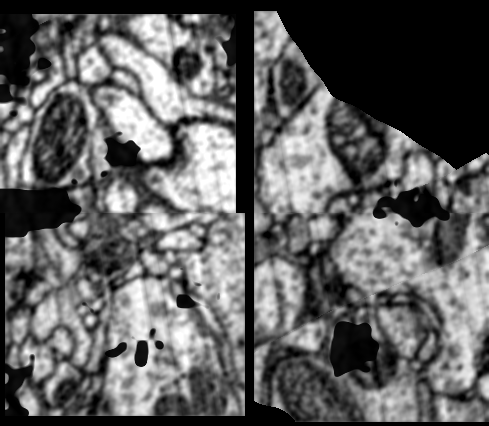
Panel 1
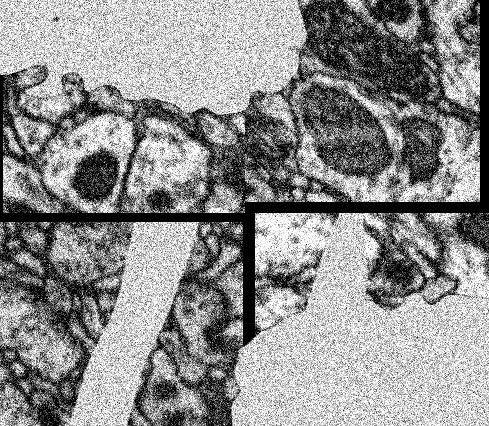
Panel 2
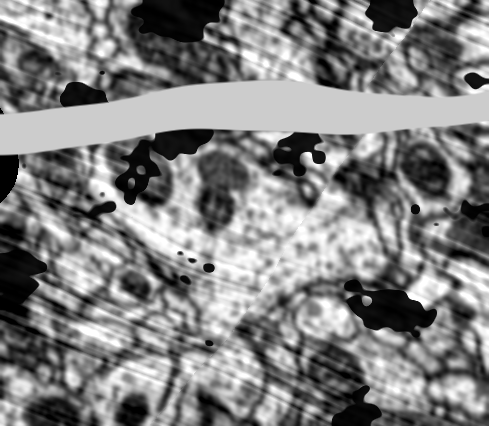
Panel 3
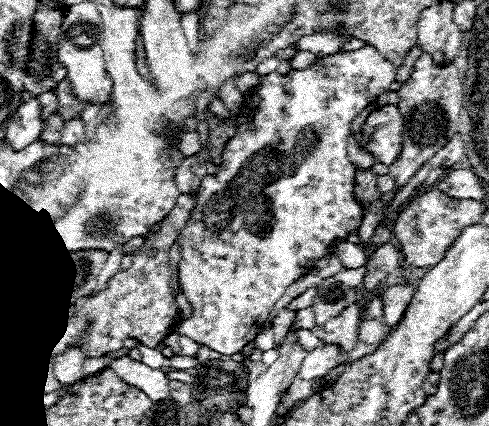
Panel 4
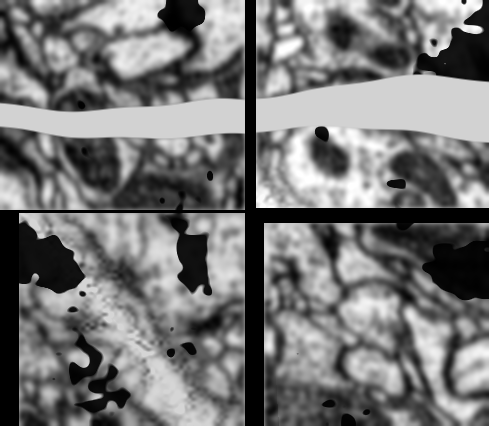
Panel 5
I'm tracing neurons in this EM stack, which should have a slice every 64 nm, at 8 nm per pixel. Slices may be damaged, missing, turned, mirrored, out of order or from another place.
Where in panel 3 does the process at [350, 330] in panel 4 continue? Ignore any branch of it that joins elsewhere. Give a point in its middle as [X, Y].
[82, 274]

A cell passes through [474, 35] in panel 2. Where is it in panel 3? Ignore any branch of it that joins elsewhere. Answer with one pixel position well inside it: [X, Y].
[297, 28]

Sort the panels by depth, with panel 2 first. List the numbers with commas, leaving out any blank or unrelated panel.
2, 3, 5, 1, 4

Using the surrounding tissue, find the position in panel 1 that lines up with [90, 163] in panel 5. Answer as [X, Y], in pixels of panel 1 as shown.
[51, 141]

